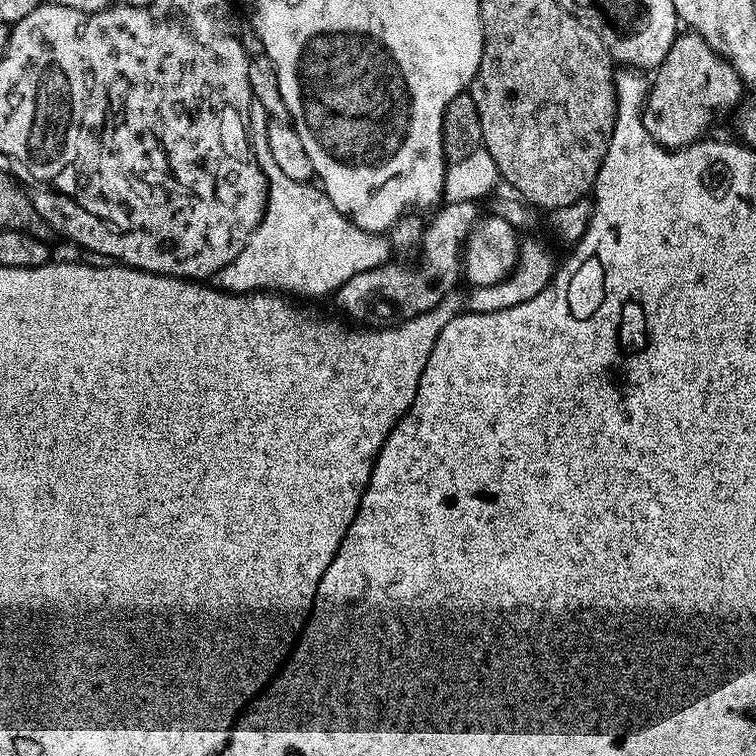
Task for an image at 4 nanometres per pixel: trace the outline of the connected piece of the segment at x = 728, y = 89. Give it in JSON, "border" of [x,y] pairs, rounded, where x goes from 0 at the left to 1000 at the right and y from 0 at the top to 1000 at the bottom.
{"border":[[[910,40],[896,46],[886,71],[865,91],[857,134],[849,138],[852,169],[877,196],[906,196],[938,179],[937,168],[951,153],[970,147],[980,136],[987,114],[971,87],[938,61],[919,42]]]}

